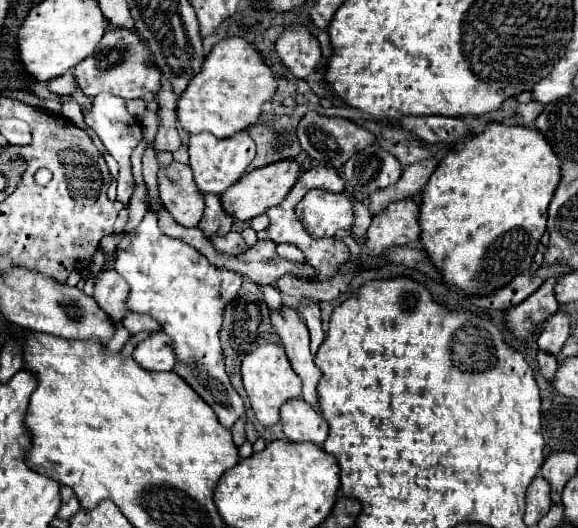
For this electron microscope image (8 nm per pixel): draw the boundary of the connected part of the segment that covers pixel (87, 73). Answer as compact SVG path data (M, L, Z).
M113 27L113 31L105 33L99 47L95 47L93 55L83 59L73 67L73 75L77 81L77 87L81 89L83 95L95 97L99 93L111 93L115 97L121 97L125 101L129 99L139 99L147 93L157 93L159 83L161 83L161 73L157 67L147 65L149 51L139 37L139 33L123 31Z

